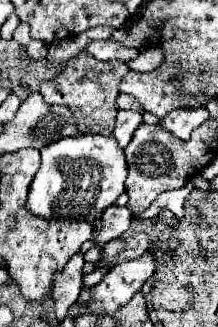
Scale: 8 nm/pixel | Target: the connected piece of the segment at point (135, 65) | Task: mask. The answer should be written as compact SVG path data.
M148 47L146 51L142 51L134 61L128 61L126 65L132 69L132 71L150 71L150 69L156 69L158 65L162 63L162 51L156 49L156 47Z

